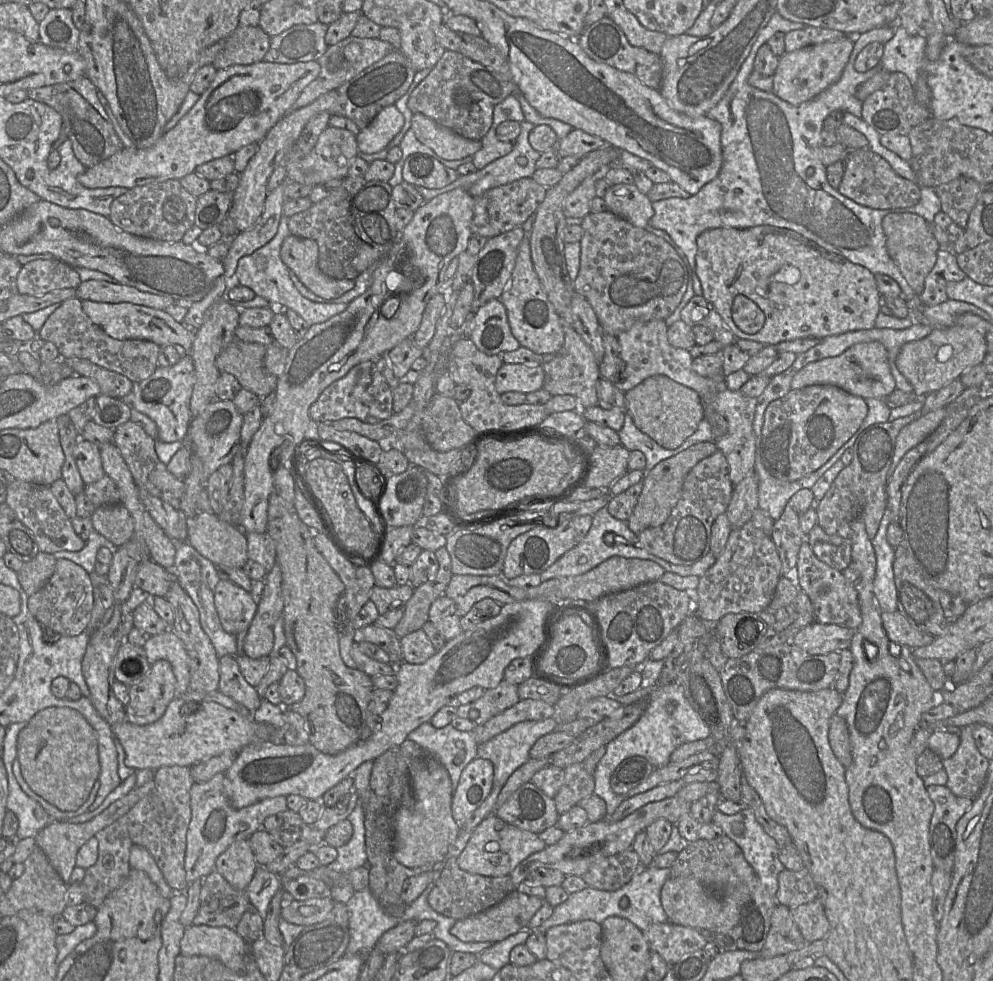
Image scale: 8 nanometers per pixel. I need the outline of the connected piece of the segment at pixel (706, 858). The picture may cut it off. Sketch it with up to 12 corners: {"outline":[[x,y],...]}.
{"outline":[[733,840],[690,842],[670,877],[695,878],[739,904],[724,951],[760,953],[777,903]]}

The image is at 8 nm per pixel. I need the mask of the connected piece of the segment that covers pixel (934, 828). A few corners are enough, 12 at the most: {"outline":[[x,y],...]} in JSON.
{"outline":[[946,785],[926,789],[935,868],[952,873],[956,824],[974,799]]}

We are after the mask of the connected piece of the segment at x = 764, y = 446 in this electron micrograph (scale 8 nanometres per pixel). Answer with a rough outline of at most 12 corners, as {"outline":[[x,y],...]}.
{"outline":[[833,385],[768,404],[758,454],[775,478],[824,465],[864,398]]}

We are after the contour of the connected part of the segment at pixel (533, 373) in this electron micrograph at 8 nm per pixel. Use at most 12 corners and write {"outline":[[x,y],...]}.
{"outline":[[503,363],[497,392],[543,388],[542,365]]}

